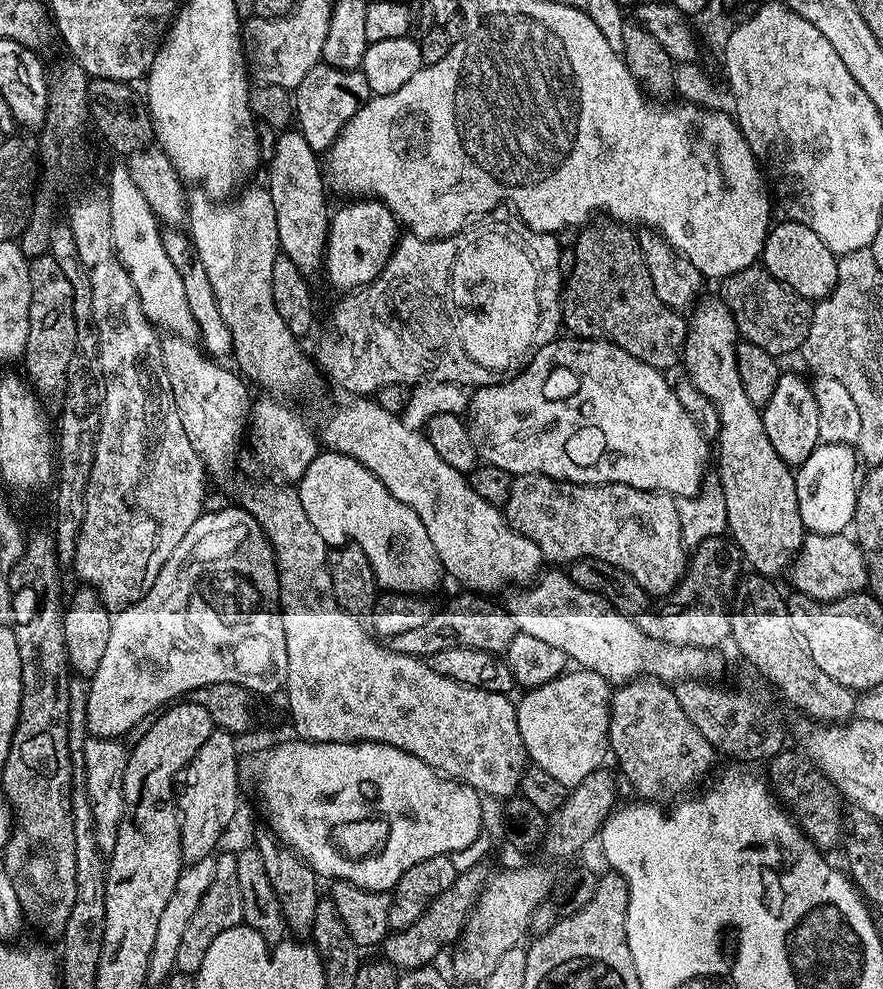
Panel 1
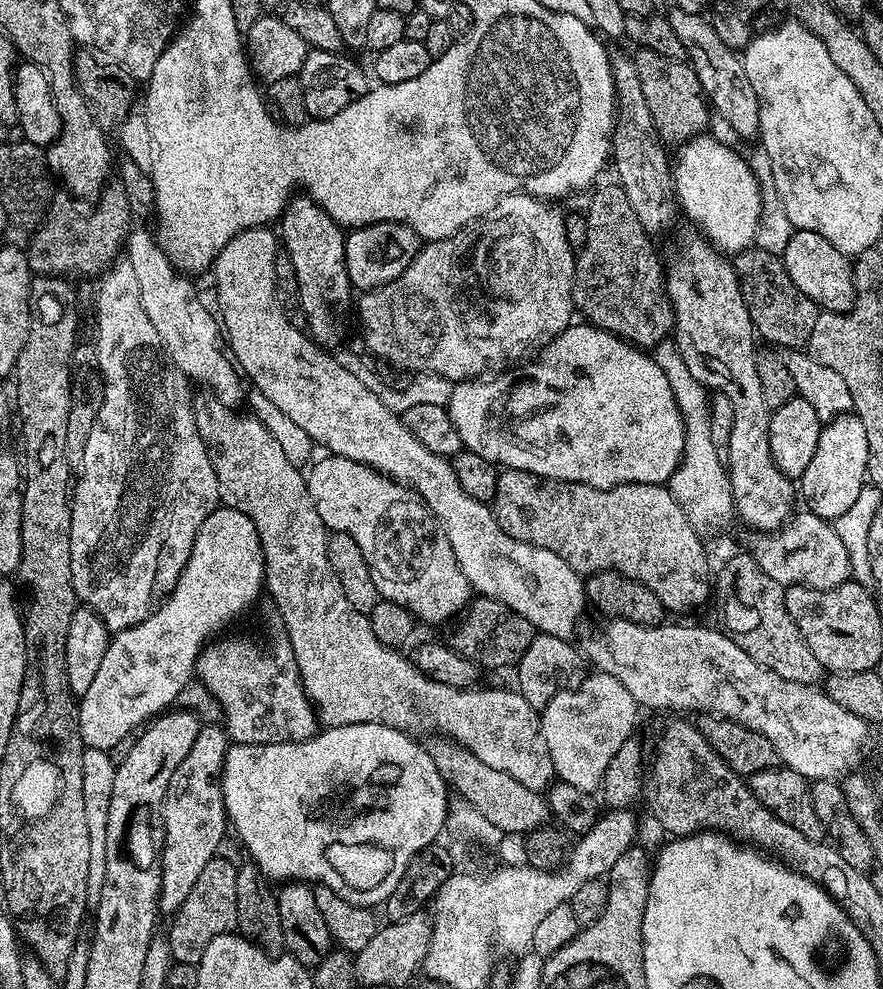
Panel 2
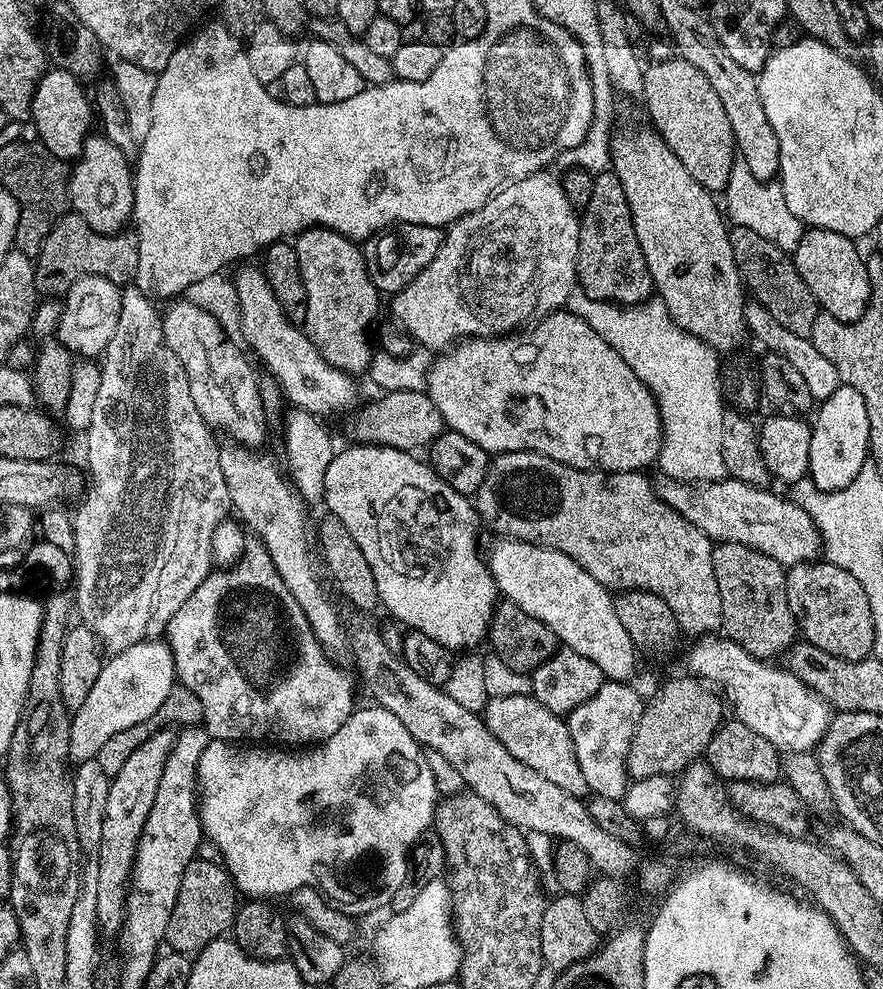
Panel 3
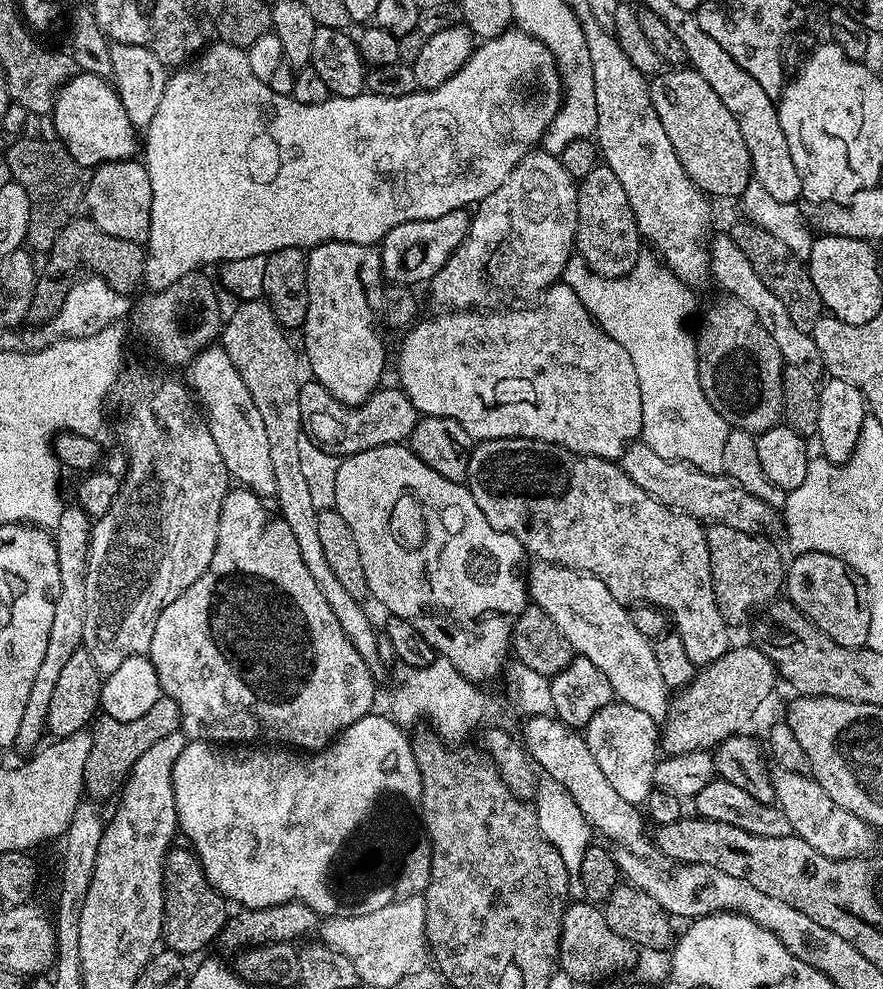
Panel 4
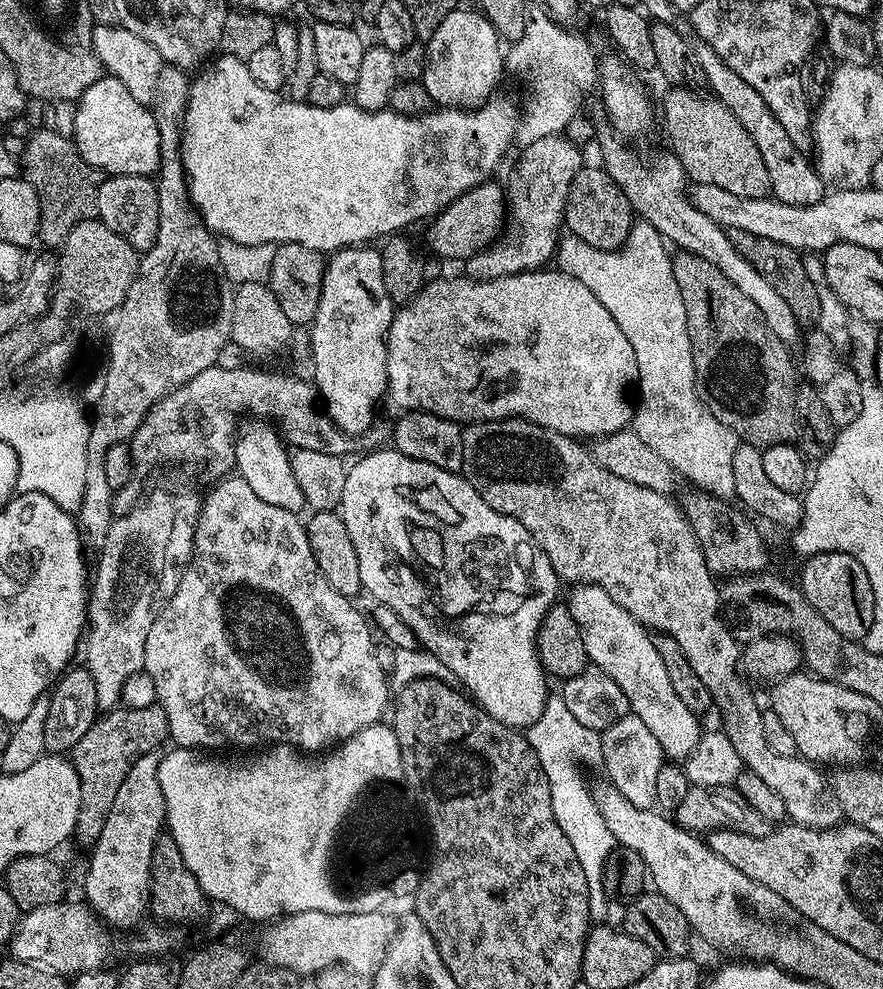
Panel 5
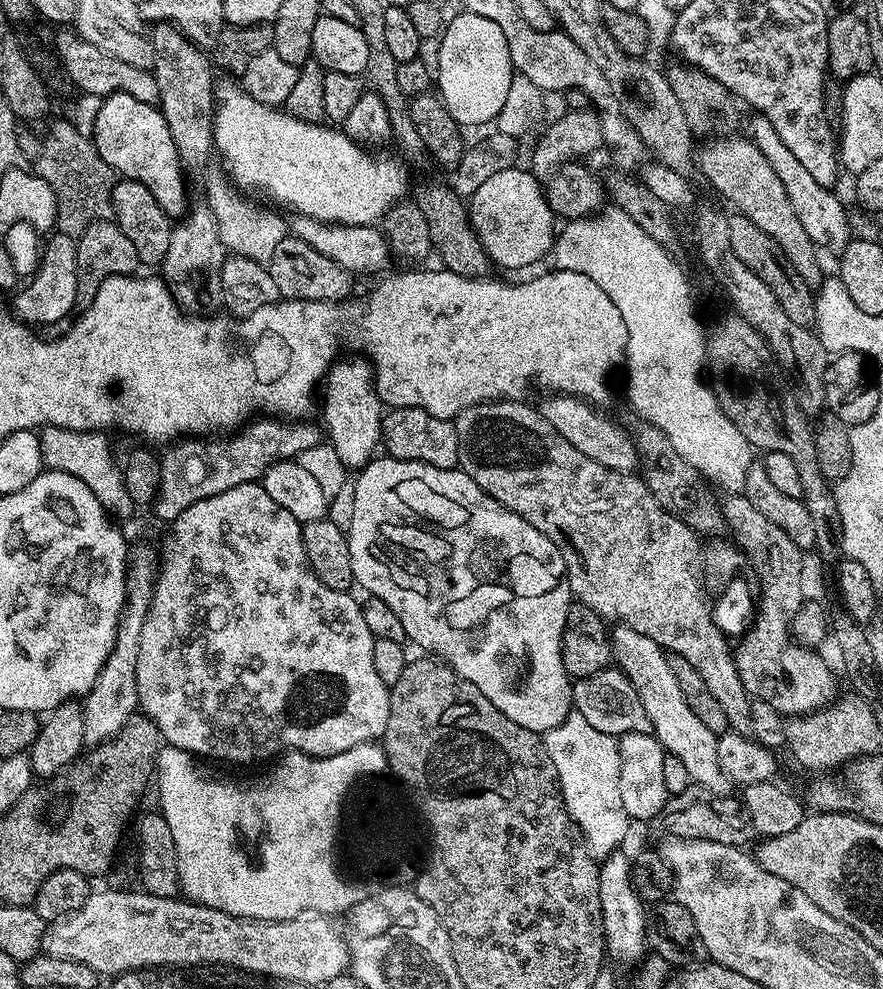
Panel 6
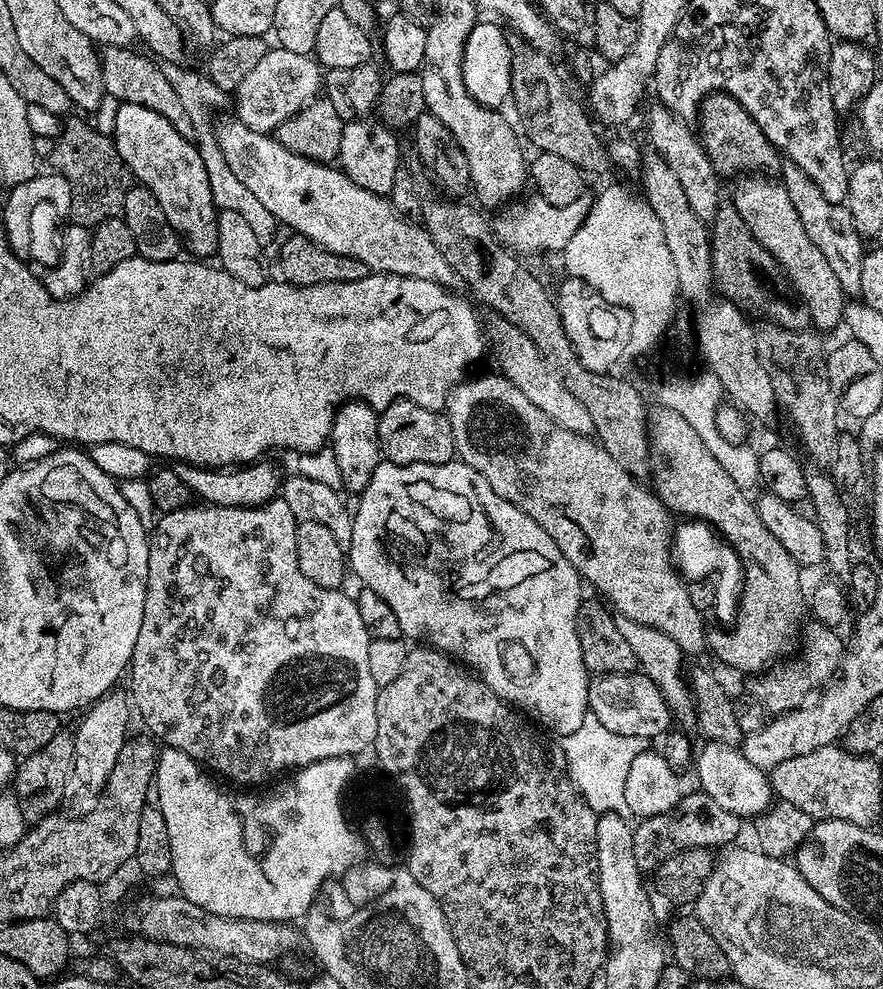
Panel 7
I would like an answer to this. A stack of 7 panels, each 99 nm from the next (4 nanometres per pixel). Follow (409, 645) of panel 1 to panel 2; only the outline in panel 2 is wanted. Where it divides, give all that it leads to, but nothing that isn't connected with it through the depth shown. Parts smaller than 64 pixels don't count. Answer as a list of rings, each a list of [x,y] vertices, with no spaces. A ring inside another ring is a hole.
[[[477,595],[469,603],[459,617],[456,629],[446,637],[449,648],[453,648],[458,655],[464,656],[477,666],[485,664],[488,668],[504,668],[515,665],[526,652],[526,646],[538,635],[535,628],[522,614],[510,610],[497,600],[491,600],[488,596]]]

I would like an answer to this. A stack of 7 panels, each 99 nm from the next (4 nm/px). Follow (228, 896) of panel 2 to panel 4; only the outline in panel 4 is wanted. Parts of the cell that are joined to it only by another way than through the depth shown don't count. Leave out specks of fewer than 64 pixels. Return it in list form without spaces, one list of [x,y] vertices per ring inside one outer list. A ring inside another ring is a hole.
[[[173,846],[164,859],[164,934],[163,943],[181,954],[200,952],[219,937],[230,915],[229,901],[217,892],[202,870],[191,847]]]

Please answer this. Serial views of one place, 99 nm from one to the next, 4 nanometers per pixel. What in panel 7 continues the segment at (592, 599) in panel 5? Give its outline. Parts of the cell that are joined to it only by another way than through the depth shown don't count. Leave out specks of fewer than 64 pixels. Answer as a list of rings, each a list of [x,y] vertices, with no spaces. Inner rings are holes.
[[[711,742],[703,746],[705,748],[695,753],[694,759],[694,775],[700,779],[699,791],[714,798],[714,802],[730,810],[730,814],[741,818],[755,818],[767,812],[774,800],[769,773],[748,762],[739,747],[728,748],[725,744]]]

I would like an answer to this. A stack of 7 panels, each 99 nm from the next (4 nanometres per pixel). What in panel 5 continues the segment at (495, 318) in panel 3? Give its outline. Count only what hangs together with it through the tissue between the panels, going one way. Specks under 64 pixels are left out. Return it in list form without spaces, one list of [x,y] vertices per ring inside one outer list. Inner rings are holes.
[[[557,134],[538,138],[538,142],[530,142],[530,146],[526,146],[519,153],[521,155],[520,165],[517,166],[516,173],[512,176],[512,185],[507,185],[506,188],[506,196],[510,201],[510,216],[511,219],[513,216],[516,222],[516,241],[493,242],[483,252],[476,252],[473,256],[469,256],[466,261],[466,267],[468,267],[466,272],[469,277],[477,280],[497,280],[519,272],[535,272],[543,269],[547,265],[544,263],[547,260],[549,263],[555,257],[558,237],[562,232],[564,207],[570,190],[570,182],[574,174],[578,174],[578,170],[582,167],[579,146],[574,141],[567,140],[566,137],[567,135]]]

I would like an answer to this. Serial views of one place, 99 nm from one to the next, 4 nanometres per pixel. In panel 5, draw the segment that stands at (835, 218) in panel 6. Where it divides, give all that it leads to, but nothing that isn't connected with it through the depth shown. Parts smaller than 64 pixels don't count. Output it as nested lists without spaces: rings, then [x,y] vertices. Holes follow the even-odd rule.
[[[693,43],[692,53],[704,72],[707,91],[722,101],[730,110],[730,114],[734,114],[734,118],[742,122],[742,127],[750,134],[750,138],[754,138],[754,146],[758,146],[758,154],[762,154],[762,162],[766,162],[766,174],[770,174],[771,195],[796,207],[810,206],[823,199],[826,195],[826,185],[820,179],[819,171],[814,167],[813,161],[811,164],[804,157],[805,149],[797,146],[790,134],[786,134],[782,122],[778,122],[778,118],[770,114],[766,98],[762,98],[762,94],[758,94],[758,90],[749,86],[740,75],[734,74],[734,70],[730,70],[730,66],[726,66],[724,59],[714,54],[708,44]]]

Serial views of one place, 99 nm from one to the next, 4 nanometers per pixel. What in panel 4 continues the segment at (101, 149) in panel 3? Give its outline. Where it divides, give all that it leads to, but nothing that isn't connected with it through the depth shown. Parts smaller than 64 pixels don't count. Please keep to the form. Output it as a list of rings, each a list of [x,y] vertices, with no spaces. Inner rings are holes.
[[[133,158],[99,165],[87,181],[83,207],[87,219],[94,221],[106,234],[140,244],[148,239],[151,201],[150,174],[139,159]]]

